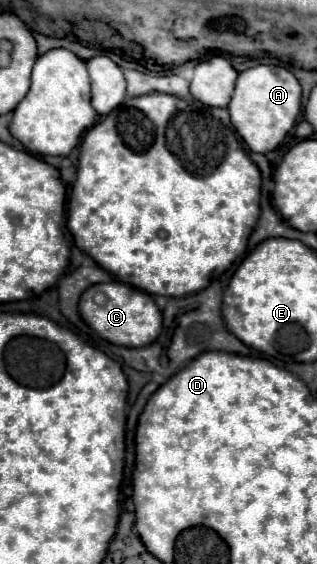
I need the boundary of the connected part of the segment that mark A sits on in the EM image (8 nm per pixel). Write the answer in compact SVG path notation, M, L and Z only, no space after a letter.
M261 64L239 74L227 110L231 114L231 124L251 148L251 152L265 154L275 150L285 134L295 126L301 110L301 86L297 78L283 66Z

